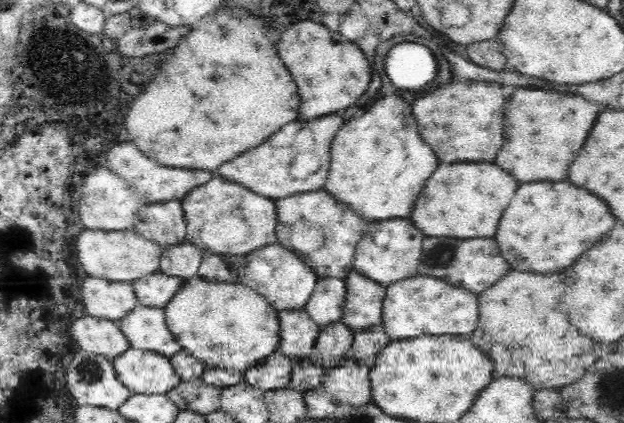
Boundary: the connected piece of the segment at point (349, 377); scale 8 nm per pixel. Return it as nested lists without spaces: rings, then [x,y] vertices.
[[[350,355],[339,366],[325,369],[320,384],[337,404],[359,407],[373,403],[370,368]]]

